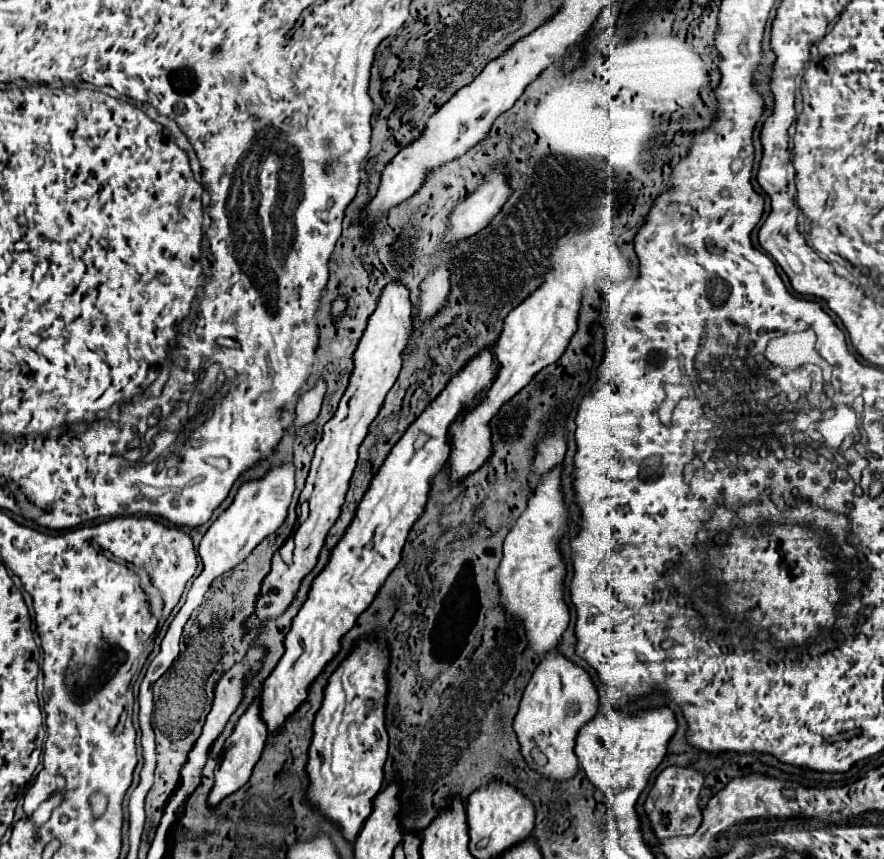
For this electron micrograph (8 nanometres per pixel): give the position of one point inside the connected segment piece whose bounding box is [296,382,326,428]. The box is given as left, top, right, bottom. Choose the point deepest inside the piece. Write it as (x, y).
(308, 406)

